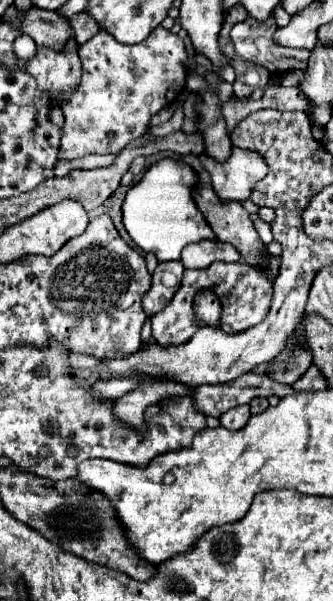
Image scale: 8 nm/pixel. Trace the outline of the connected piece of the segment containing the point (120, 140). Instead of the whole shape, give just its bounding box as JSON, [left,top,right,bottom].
[59,26,189,160]

